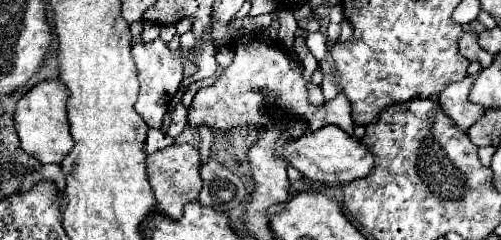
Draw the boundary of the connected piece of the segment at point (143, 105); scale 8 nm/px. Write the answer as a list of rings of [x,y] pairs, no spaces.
[[[159,38],[147,44],[135,44],[133,46],[133,58],[137,64],[137,72],[139,72],[139,100],[135,104],[135,110],[141,114],[141,118],[145,120],[145,124],[149,128],[161,128],[163,124],[163,116],[167,112],[167,106],[173,98],[173,94],[179,90],[179,84],[183,80],[183,62],[191,60],[195,56],[193,48],[181,48],[179,54],[173,54],[169,50],[169,46],[165,42],[161,42]]]

